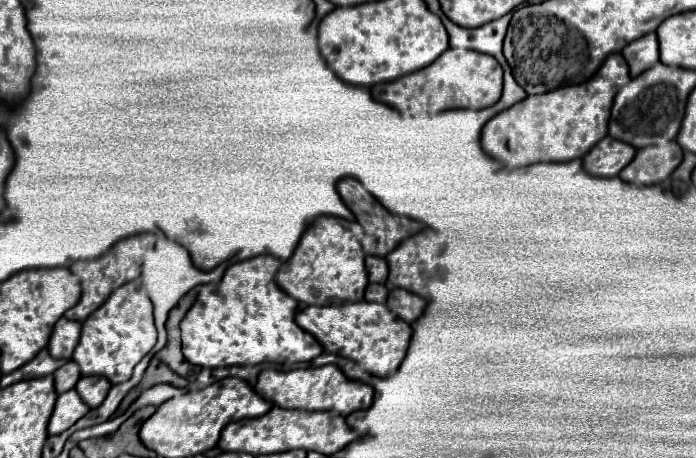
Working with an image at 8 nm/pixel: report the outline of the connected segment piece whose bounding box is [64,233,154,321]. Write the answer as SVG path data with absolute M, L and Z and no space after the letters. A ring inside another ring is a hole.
M142 233L142 235L134 235L134 237L126 237L122 241L118 241L106 255L98 257L98 259L92 259L92 261L76 261L70 265L70 271L76 275L76 277L82 277L80 279L80 285L82 285L82 297L80 301L68 309L64 313L66 319L72 319L72 321L84 321L92 311L96 311L96 307L100 307L108 295L118 289L120 285L136 279L140 275L140 265L142 265L142 255L146 251L146 247L150 247L150 243L154 241L154 235L150 233Z

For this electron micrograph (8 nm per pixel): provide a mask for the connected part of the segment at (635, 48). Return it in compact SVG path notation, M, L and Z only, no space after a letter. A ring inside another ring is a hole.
M644 35L644 39L636 39L632 43L628 43L628 47L624 47L622 51L628 69L630 69L630 77L640 75L642 71L646 71L648 67L658 63L658 39L656 35Z

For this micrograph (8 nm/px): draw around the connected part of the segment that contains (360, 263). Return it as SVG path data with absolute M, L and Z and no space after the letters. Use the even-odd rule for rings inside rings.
M320 217L306 231L288 261L282 263L276 275L276 283L282 291L306 305L318 305L320 299L326 299L334 305L362 301L368 285L368 273L364 267L364 251L360 245L362 229L356 221L346 221L338 217Z

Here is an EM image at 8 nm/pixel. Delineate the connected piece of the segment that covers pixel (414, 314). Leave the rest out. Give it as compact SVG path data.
M392 289L388 295L388 309L406 323L416 321L426 307L426 301L406 289Z

